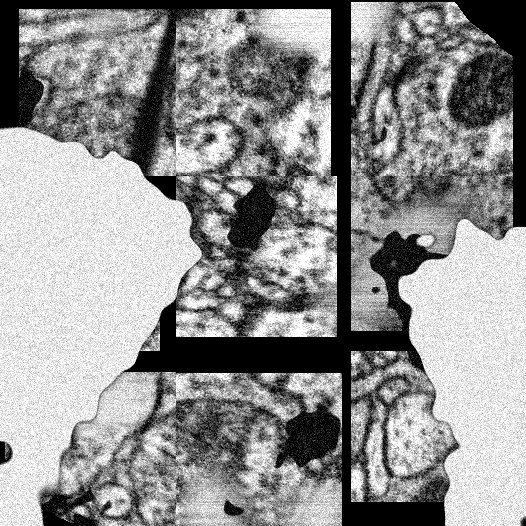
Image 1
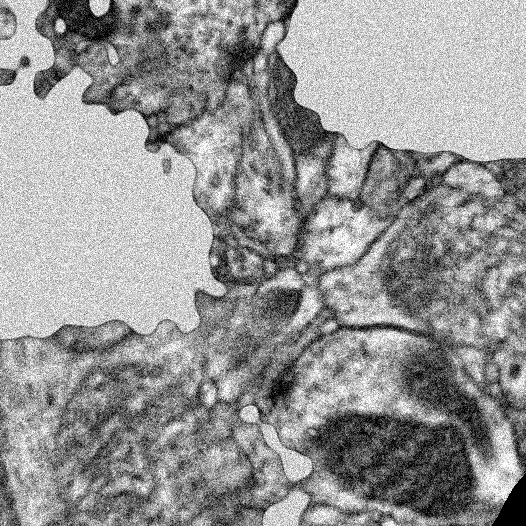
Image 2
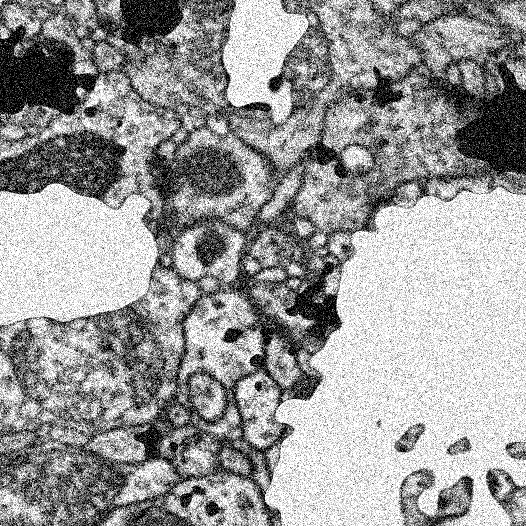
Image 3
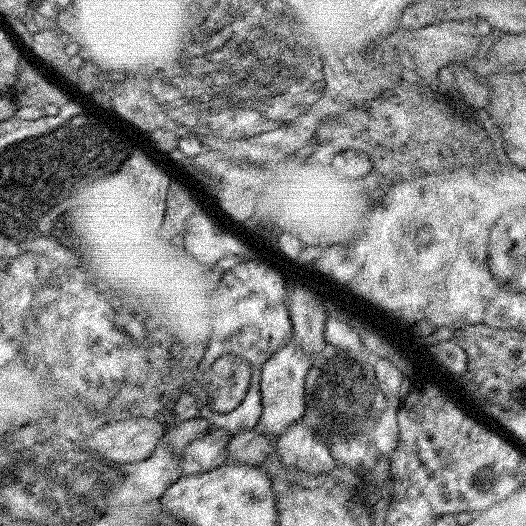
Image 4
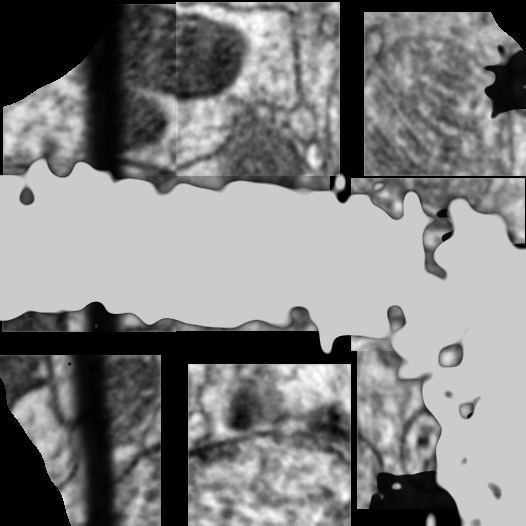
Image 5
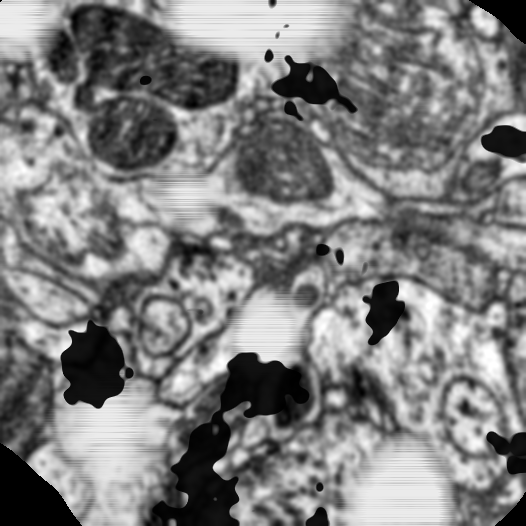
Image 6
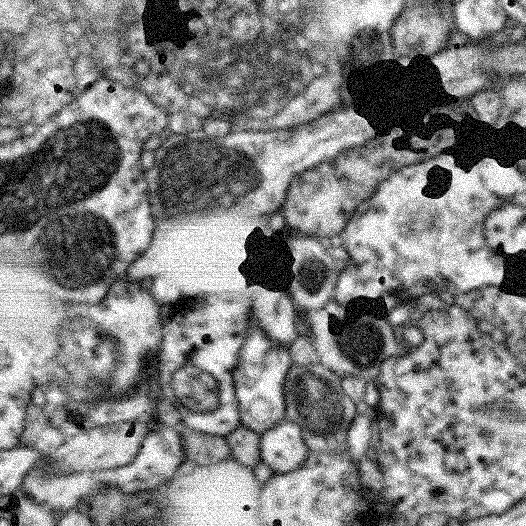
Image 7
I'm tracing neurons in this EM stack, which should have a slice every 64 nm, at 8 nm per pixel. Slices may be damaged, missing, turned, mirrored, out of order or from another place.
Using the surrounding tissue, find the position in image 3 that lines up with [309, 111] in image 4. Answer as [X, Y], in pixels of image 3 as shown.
[317, 97]

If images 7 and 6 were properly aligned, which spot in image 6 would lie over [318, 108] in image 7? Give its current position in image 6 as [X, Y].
[405, 188]

